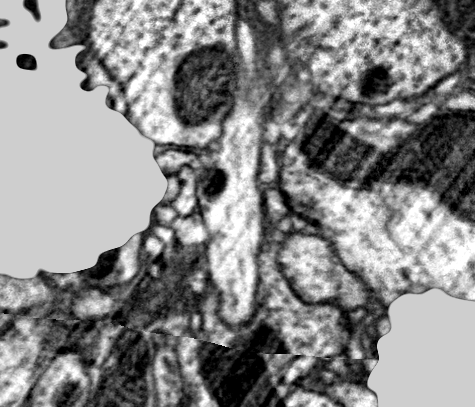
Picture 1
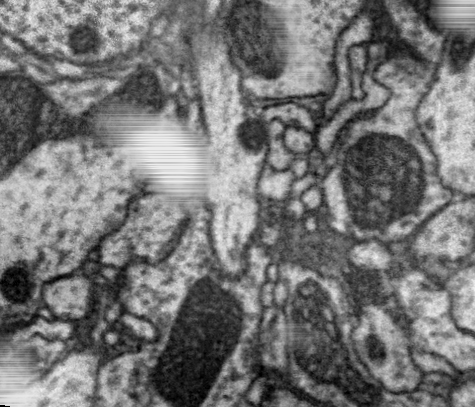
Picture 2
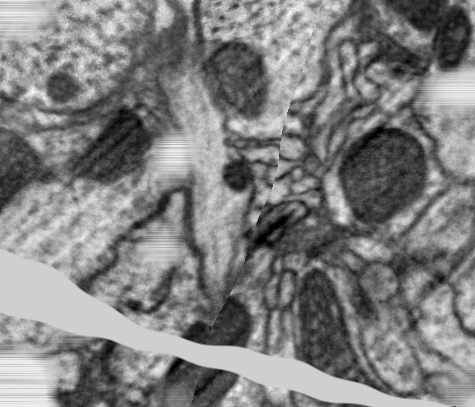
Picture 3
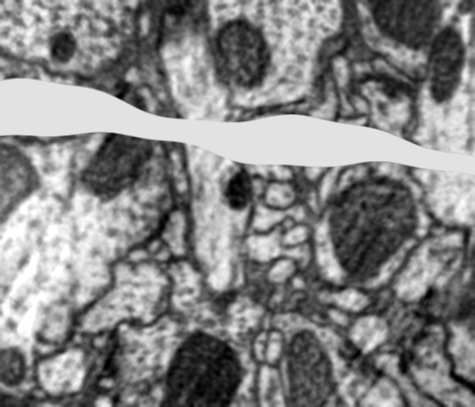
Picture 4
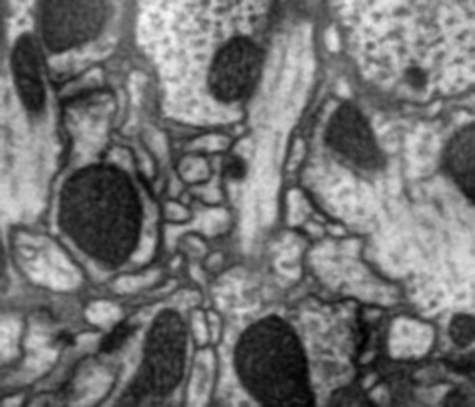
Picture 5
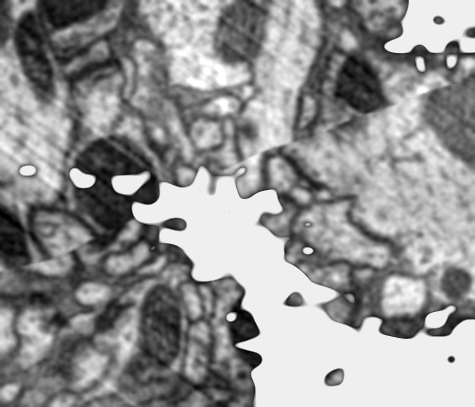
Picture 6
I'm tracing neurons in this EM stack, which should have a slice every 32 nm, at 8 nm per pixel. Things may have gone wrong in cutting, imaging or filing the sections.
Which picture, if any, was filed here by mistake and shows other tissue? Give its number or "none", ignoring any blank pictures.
none

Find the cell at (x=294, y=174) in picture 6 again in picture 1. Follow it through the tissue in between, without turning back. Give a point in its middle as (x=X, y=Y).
(x=276, y=207)

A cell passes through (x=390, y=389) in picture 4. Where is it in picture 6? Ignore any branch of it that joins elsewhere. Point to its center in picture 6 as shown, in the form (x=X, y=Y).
(x=88, y=366)

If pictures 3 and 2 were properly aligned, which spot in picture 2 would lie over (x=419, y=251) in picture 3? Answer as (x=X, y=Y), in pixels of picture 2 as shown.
(x=416, y=258)

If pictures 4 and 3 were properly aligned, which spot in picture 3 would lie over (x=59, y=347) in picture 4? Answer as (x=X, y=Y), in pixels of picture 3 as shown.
(x=53, y=349)

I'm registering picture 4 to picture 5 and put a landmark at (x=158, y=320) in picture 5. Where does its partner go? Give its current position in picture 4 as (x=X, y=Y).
(x=314, y=341)

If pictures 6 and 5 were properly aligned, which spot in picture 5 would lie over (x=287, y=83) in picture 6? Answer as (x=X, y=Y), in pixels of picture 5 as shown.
(x=279, y=124)

